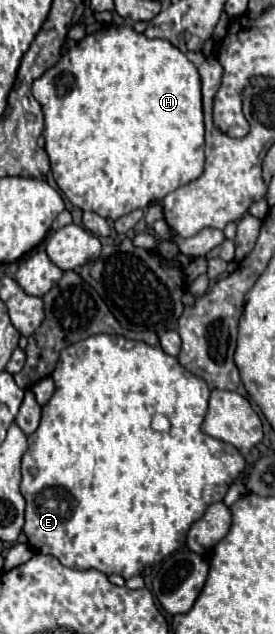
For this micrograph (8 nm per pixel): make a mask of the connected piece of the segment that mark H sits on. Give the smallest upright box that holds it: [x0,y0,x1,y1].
[33,26,205,220]

